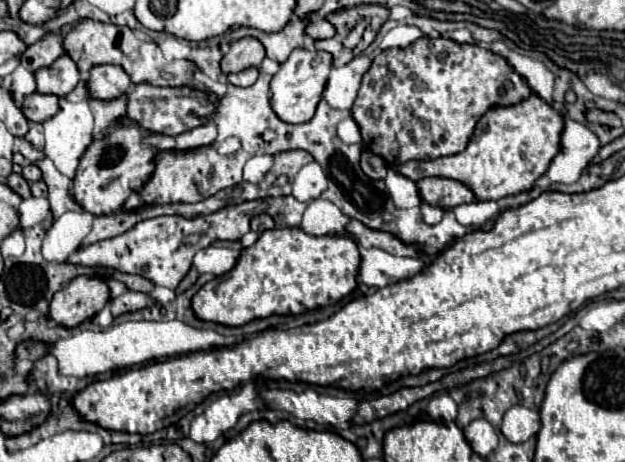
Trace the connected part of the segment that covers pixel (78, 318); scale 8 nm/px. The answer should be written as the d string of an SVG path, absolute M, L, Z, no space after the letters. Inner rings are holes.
M78 276L54 294L50 318L62 326L74 328L90 320L110 300L108 284L96 276Z

